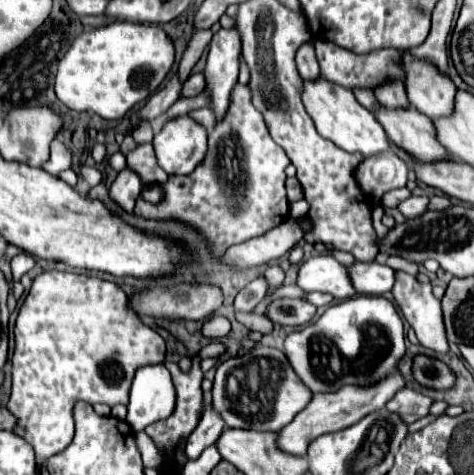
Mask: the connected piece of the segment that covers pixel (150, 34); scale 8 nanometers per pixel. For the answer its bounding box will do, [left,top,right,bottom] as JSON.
[55,22,173,120]

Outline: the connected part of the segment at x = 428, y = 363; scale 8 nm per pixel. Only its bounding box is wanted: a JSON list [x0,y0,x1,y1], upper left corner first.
[413,354,457,390]

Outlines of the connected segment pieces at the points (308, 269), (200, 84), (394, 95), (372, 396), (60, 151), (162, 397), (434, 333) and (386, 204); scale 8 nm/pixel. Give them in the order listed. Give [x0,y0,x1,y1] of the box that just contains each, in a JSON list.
[[297,254,355,300],[181,72,205,96],[375,82,411,110],[277,372,405,456],[43,140,71,176],[127,364,175,432],[393,272,449,352],[381,188,411,208]]

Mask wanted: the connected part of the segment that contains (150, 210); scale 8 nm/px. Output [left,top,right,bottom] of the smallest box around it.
[135,84,289,256]

